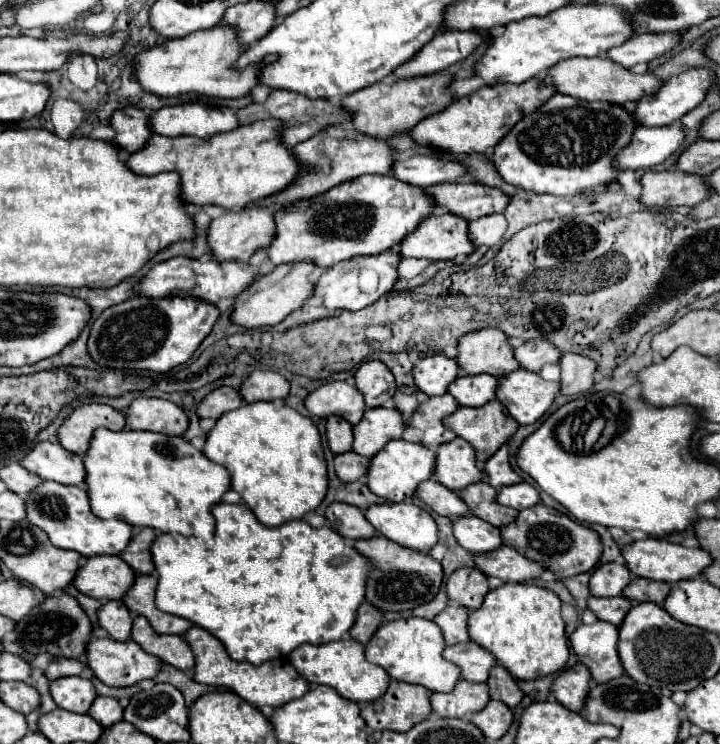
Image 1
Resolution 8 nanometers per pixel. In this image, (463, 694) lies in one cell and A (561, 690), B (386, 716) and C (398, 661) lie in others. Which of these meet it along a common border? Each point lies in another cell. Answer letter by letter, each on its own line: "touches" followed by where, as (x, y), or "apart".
A: apart
B: touches (430, 704)
C: touches (446, 691)

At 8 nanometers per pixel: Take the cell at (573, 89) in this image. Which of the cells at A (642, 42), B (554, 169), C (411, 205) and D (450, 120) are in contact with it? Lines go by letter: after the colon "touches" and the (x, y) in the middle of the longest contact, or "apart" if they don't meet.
A: touches (617, 62)
B: touches (592, 100)
C: apart
D: touches (550, 83)

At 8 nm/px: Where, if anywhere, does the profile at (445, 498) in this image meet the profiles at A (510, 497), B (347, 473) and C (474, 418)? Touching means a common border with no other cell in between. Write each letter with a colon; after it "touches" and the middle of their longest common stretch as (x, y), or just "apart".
A: apart
B: apart
C: apart

